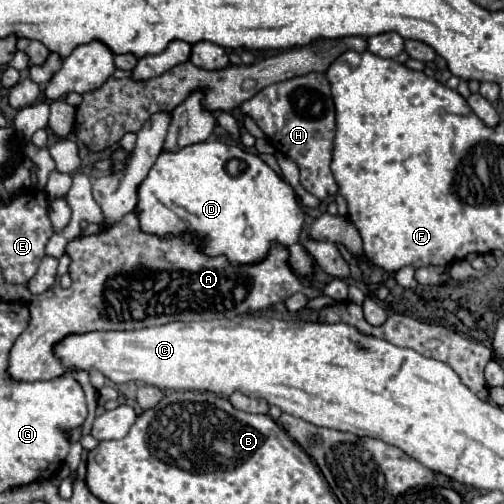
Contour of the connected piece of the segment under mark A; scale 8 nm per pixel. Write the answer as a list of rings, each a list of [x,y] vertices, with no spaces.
[[[138,211],[124,215],[118,223],[108,227],[108,231],[72,239],[66,247],[66,253],[72,257],[68,269],[72,275],[72,285],[68,289],[50,287],[48,291],[34,295],[30,299],[30,325],[10,349],[8,371],[16,381],[46,381],[70,371],[68,367],[64,367],[64,363],[60,363],[60,359],[54,353],[56,343],[60,343],[60,339],[66,339],[68,335],[82,335],[88,331],[130,331],[140,327],[166,325],[172,321],[232,319],[282,303],[304,289],[300,277],[294,273],[290,265],[290,251],[284,245],[272,245],[268,255],[260,263],[232,265],[224,255],[206,255],[194,243],[194,235],[190,233],[158,237],[140,231]]]

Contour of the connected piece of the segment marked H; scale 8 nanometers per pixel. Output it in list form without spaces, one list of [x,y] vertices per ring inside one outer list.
[[[308,73],[284,83],[274,83],[240,105],[242,117],[250,117],[266,133],[278,153],[292,159],[300,169],[300,183],[318,199],[334,197],[338,185],[330,171],[334,143],[334,103],[324,73]]]

